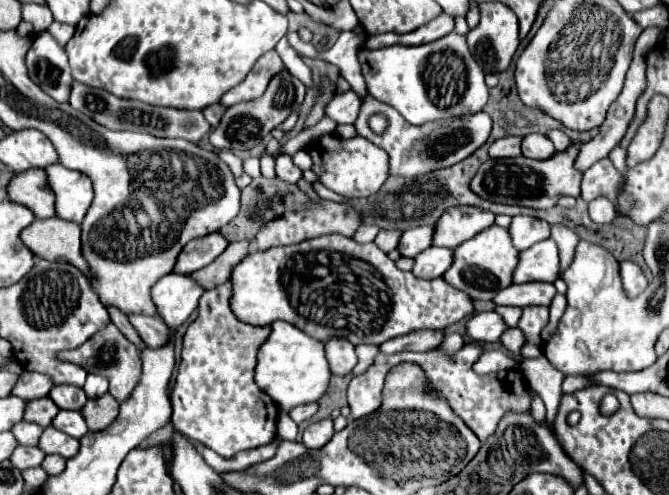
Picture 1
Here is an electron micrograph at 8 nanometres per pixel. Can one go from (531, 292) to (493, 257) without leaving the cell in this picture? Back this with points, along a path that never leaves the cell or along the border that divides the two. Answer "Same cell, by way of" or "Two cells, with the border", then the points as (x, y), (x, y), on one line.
Two cells, with the border (493, 301), (493, 298), (501, 290), (503, 290), (503, 288), (507, 288), (507, 286), (511, 285), (512, 283)

